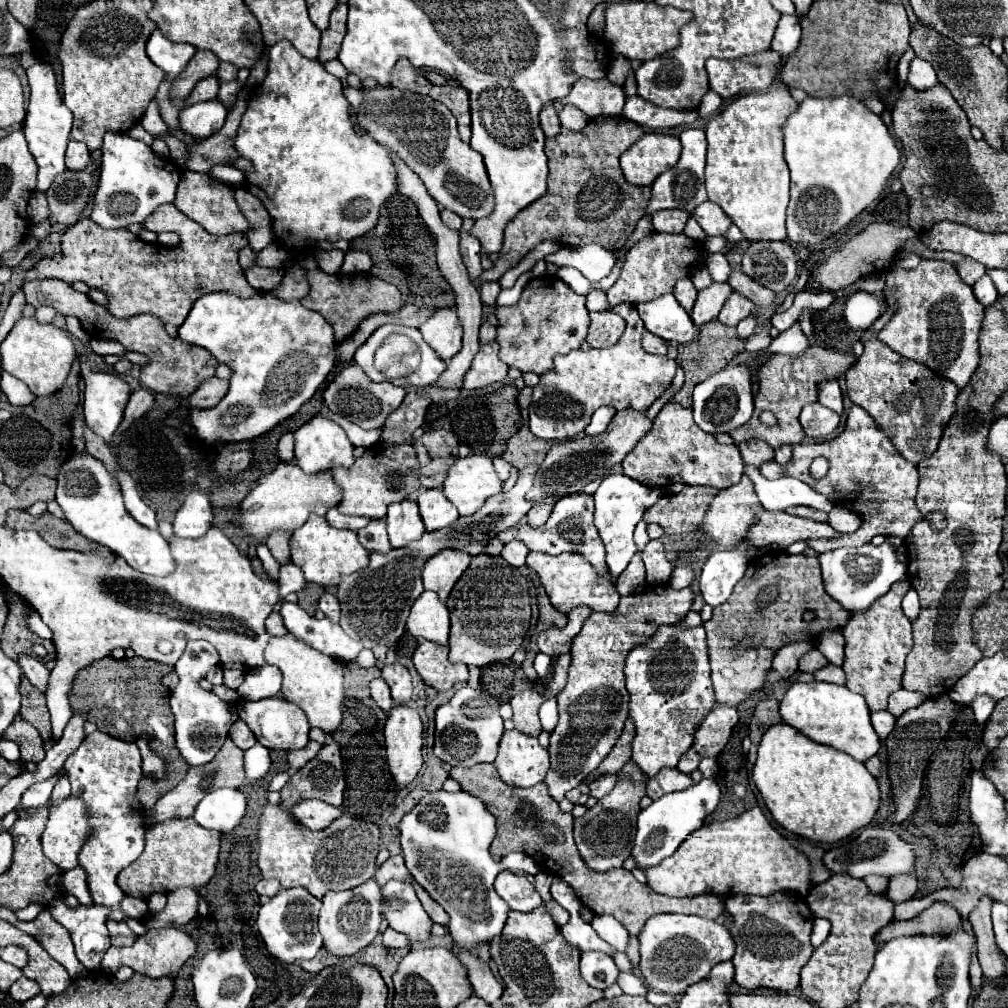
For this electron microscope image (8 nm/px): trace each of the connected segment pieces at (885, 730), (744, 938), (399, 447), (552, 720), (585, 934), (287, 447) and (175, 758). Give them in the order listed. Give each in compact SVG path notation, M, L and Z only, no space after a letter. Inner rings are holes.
M874 712L872 714L872 726L876 730L876 734L884 740L892 730L894 730L894 724L896 724L896 718L890 714L890 712Z
M778 892L770 896L742 896L728 898L726 910L732 916L730 934L736 944L732 964L736 968L736 982L742 988L770 988L778 992L792 992L800 982L800 968L810 960L814 948L810 934L814 926L814 914L810 912L806 898L794 892Z
M380 444L368 448L360 458L356 458L352 468L332 468L334 480L344 490L344 498L338 504L338 510L342 514L354 514L364 518L384 518L386 508L392 502L416 496L420 488L416 466L418 458L412 444Z
M548 698L548 700L540 706L540 722L542 722L542 728L544 728L546 732L554 732L556 724L558 724L556 698Z
M580 914L570 916L568 924L562 926L562 934L566 936L568 944L572 944L580 950L600 950L600 952L606 952L606 954L614 952L614 948L610 944L606 944L600 936L596 936L592 926L588 922L584 922L580 918Z
M288 432L278 442L278 458L288 462L294 458L294 432Z
M110 656L96 660L88 668L80 670L70 692L70 706L74 712L82 712L90 722L98 726L98 730L122 738L126 742L136 742L138 736L150 736L150 746L156 754L160 754L168 764L166 780L150 780L142 778L138 784L138 800L150 810L154 802L172 790L188 772L188 764L180 758L180 752L174 742L174 716L170 712L170 692L162 686L162 678L172 672L174 666L150 662L146 658L134 656L124 660L114 660Z

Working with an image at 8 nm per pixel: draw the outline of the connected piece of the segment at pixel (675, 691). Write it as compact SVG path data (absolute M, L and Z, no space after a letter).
M674 624L674 626L660 626L658 632L648 640L648 644L644 646L638 646L634 648L628 658L626 658L626 688L630 692L630 718L636 722L636 738L634 738L634 744L632 744L632 760L642 768L642 772L646 772L648 776L654 776L656 772L660 772L664 766L670 766L674 768L680 760L680 756L692 746L694 742L694 734L698 730L698 724L702 724L702 720L706 718L706 714L716 706L716 700L714 700L714 688L712 688L712 680L710 680L710 662L708 662L708 646L706 646L706 632L704 632L704 626L698 626L698 628L690 628L686 630L682 624Z

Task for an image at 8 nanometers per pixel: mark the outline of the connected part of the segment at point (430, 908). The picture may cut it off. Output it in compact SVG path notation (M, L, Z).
M414 882L414 888L416 888L416 894L418 894L418 898L420 898L420 902L422 902L422 906L426 908L426 912L430 914L430 918L436 922L436 924L442 924L442 926L446 926L448 922L450 922L450 918L446 916L446 910L438 904L438 902L434 902L434 900L430 900L430 896L428 896L428 892L420 886L420 884L416 884Z

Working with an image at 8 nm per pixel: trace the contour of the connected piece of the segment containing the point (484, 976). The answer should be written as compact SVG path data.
M454 946L452 948L454 956L468 968L468 978L470 984L474 988L474 994L482 1000L486 1000L488 1004L496 1004L504 992L502 982L492 974L488 962L480 960L476 954L472 952L462 952L462 948Z

